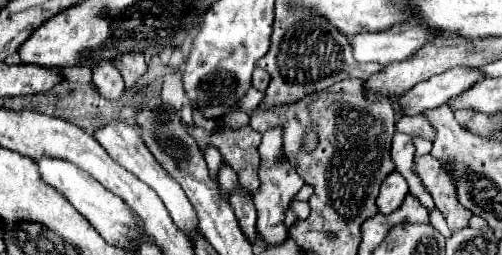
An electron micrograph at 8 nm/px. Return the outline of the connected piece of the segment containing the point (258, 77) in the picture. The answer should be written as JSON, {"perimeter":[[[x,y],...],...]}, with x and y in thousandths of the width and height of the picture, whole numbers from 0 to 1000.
{"perimeter":[[[510,263],[506,271],[506,286],[502,286],[502,341],[506,349],[514,349],[514,357],[526,357],[530,341],[534,341],[534,286],[526,278],[526,271],[518,271],[518,263]]]}

